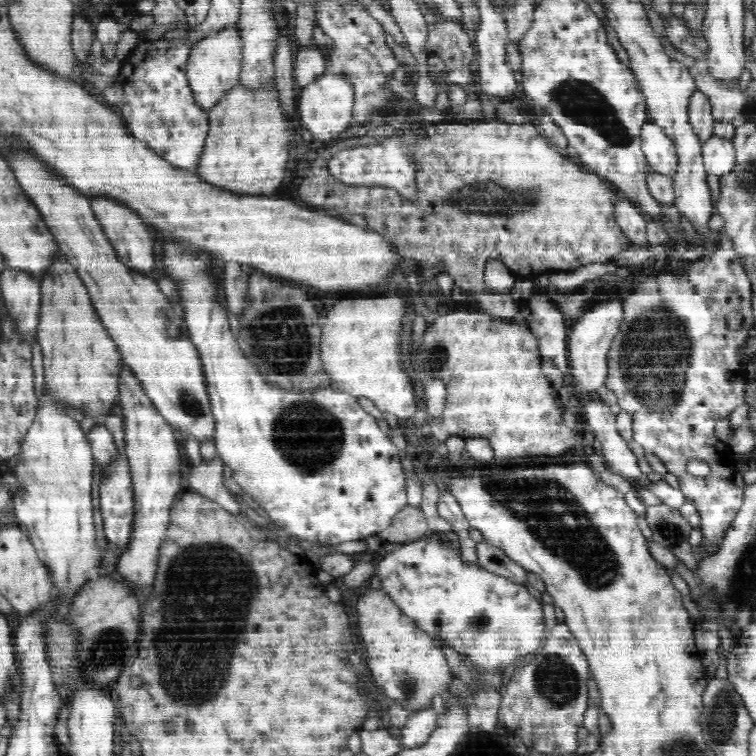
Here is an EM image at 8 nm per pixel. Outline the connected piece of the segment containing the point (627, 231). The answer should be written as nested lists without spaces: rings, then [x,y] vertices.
[[[618,197],[614,204],[614,218],[621,231],[636,246],[649,246],[647,242],[647,219],[634,202]]]

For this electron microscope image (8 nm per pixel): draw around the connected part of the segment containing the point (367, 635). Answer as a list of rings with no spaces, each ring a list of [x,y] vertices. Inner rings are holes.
[[[368,590],[358,600],[358,628],[368,650],[368,668],[372,678],[384,692],[408,712],[428,708],[434,699],[444,694],[454,676],[444,652],[434,642],[432,635],[422,632],[402,610],[396,606],[390,596],[382,590]]]

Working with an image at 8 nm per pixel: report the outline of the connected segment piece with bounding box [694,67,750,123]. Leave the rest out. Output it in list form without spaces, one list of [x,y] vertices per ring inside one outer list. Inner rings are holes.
[[[701,67],[694,73],[696,90],[709,97],[712,113],[716,122],[730,123],[746,111],[750,103],[739,86],[739,82],[729,86],[717,80],[708,70]]]

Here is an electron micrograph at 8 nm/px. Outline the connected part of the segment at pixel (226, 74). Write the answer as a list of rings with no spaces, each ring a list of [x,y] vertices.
[[[235,25],[227,26],[207,34],[204,39],[193,44],[186,66],[186,75],[198,107],[209,110],[218,104],[222,96],[240,85],[243,41]]]

